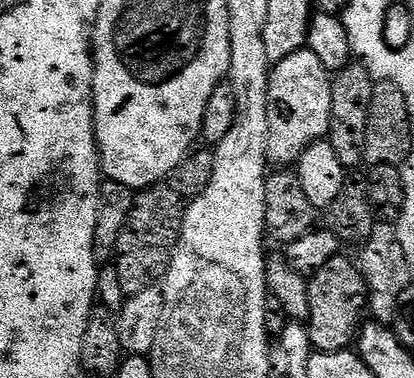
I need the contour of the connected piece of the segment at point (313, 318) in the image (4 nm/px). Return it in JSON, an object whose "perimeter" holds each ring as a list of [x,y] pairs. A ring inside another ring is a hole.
{"perimeter":[[[335,261],[327,266],[327,273],[316,276],[311,285],[311,313],[305,321],[311,336],[311,346],[317,352],[345,352],[352,347],[360,323],[359,311],[369,304],[369,292],[362,275],[351,269],[351,265]],[[359,320],[359,321],[358,321]],[[356,323],[356,324],[355,324]]]}

